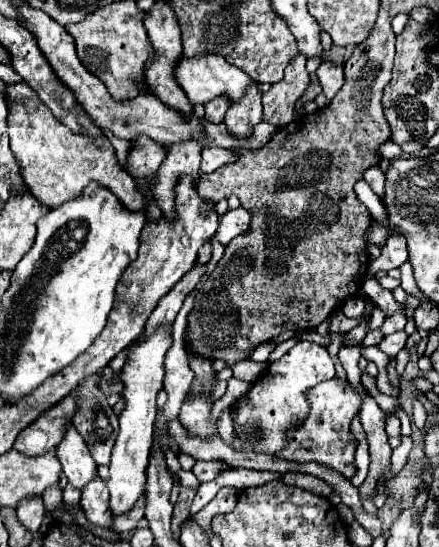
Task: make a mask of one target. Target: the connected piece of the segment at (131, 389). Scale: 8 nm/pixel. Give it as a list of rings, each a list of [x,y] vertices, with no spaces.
[[[161,327],[157,329],[151,337],[147,337],[143,343],[133,343],[129,347],[129,357],[123,367],[121,377],[125,379],[125,389],[123,389],[123,399],[125,399],[125,409],[119,415],[119,435],[113,447],[111,463],[109,463],[109,473],[111,479],[107,483],[109,493],[111,493],[111,513],[123,515],[135,507],[139,497],[145,491],[145,471],[149,463],[149,449],[153,445],[153,425],[157,417],[157,391],[163,385],[163,359],[167,349],[171,347],[171,329]]]

